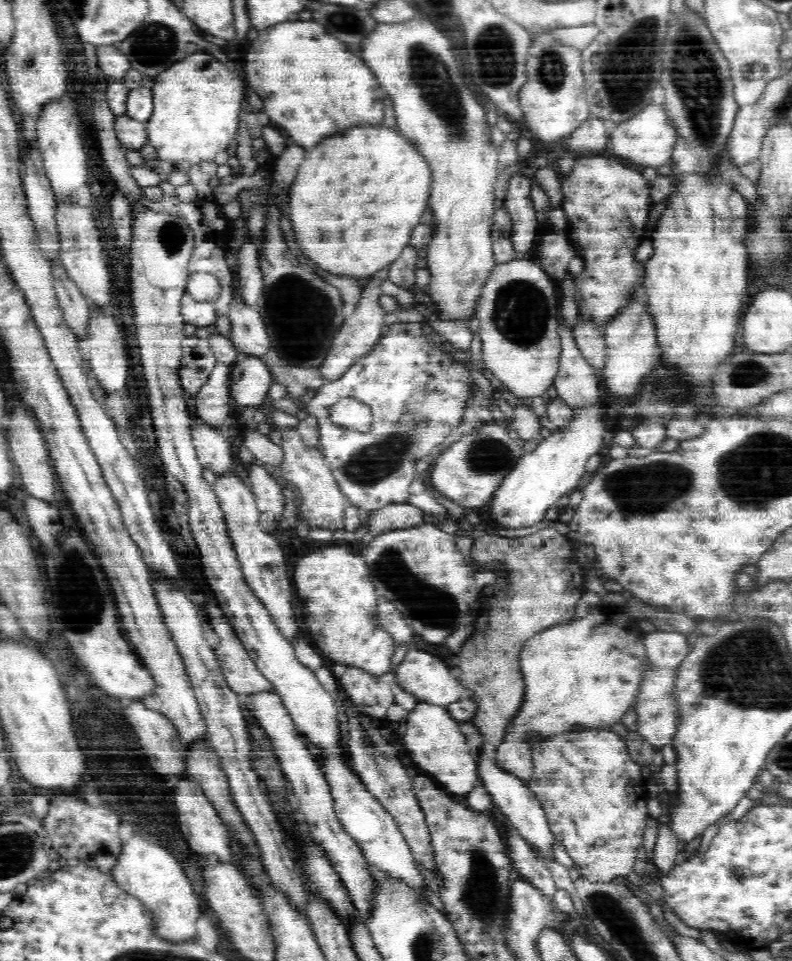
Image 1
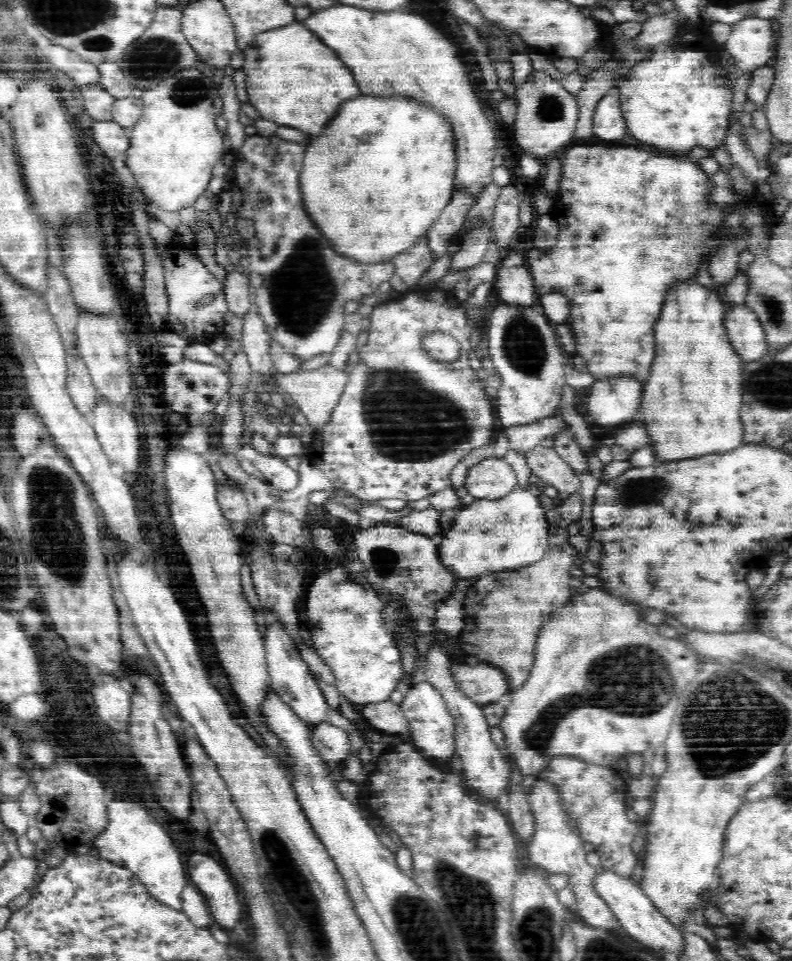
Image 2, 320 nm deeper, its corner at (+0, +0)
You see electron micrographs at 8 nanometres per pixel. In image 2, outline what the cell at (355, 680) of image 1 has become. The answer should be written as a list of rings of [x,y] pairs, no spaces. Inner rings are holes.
[[[368,701],[361,706],[365,722],[369,728],[386,734],[400,734],[407,731],[409,722],[402,711],[401,705],[384,701]]]

